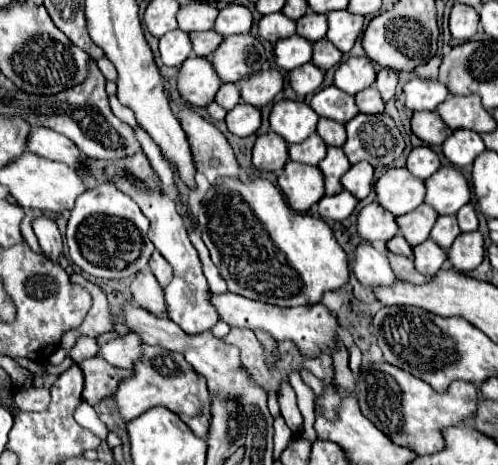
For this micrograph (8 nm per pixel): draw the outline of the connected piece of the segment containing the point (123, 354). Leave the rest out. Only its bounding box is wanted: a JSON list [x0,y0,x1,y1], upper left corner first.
[99,333,141,369]

